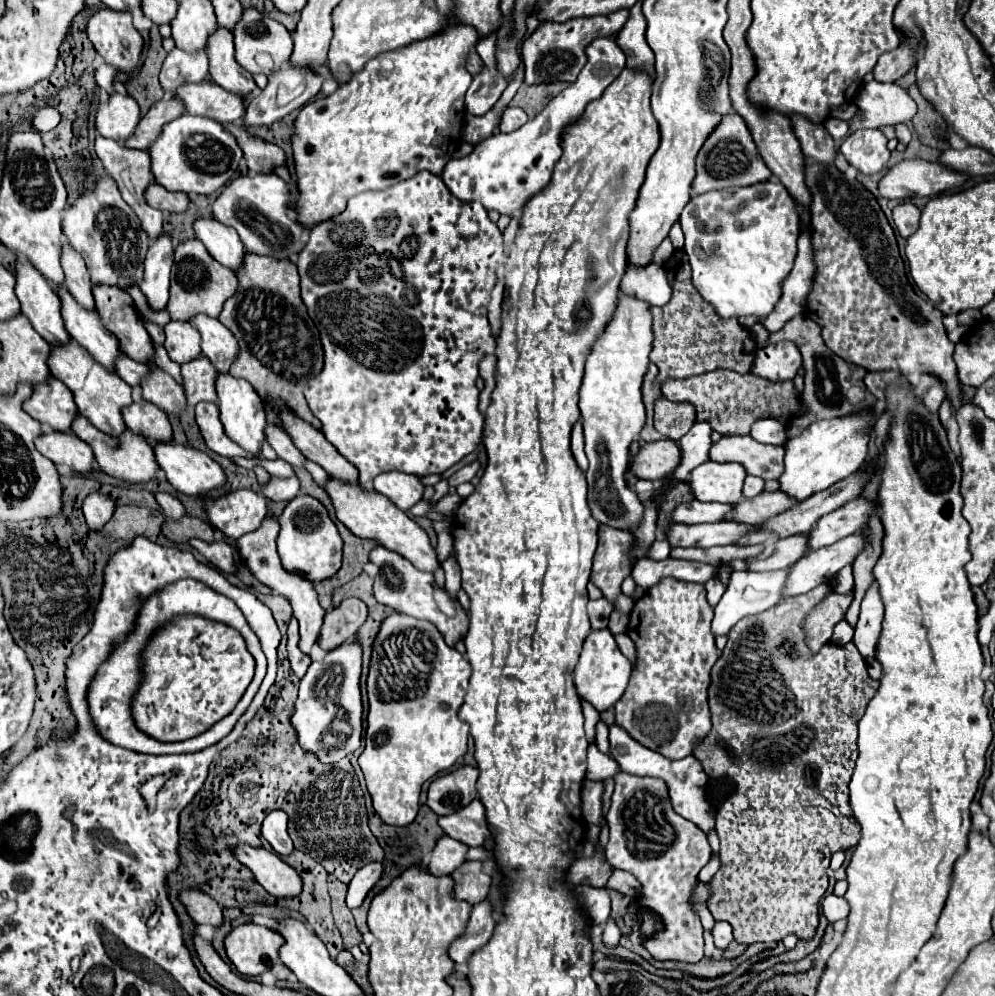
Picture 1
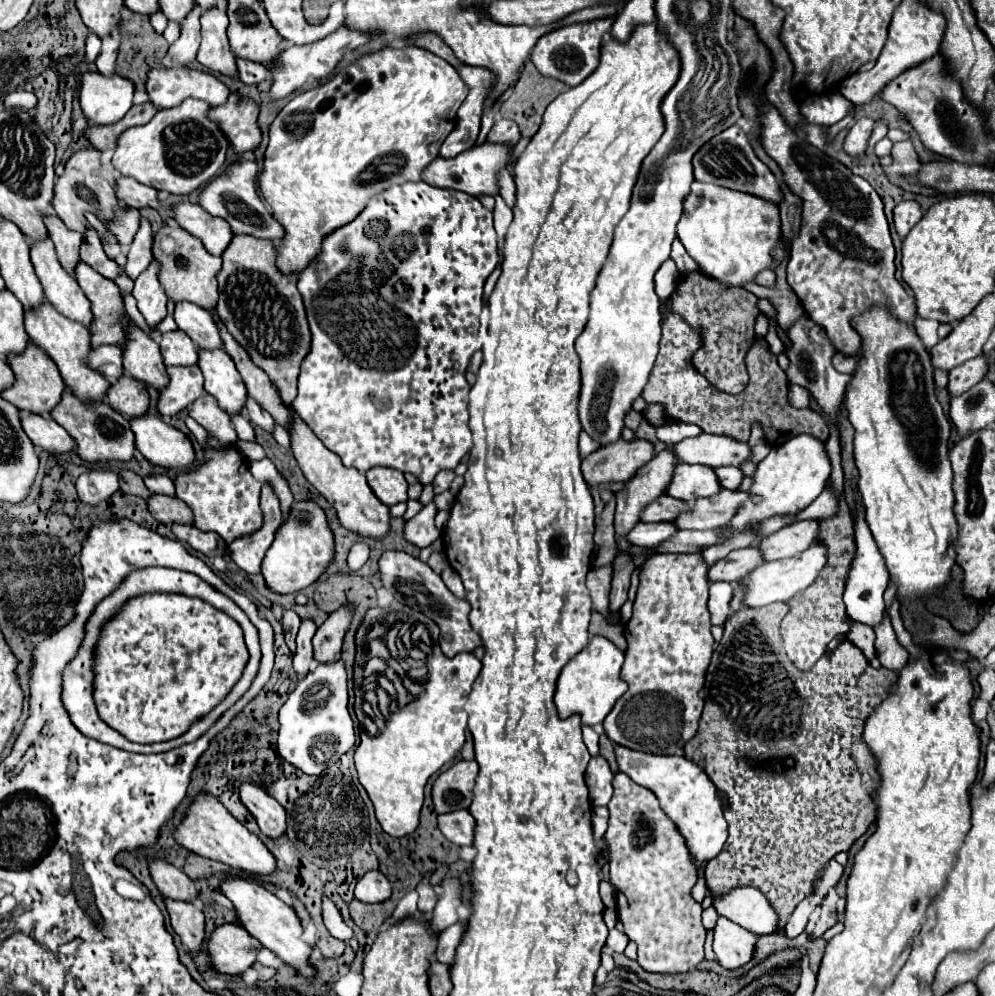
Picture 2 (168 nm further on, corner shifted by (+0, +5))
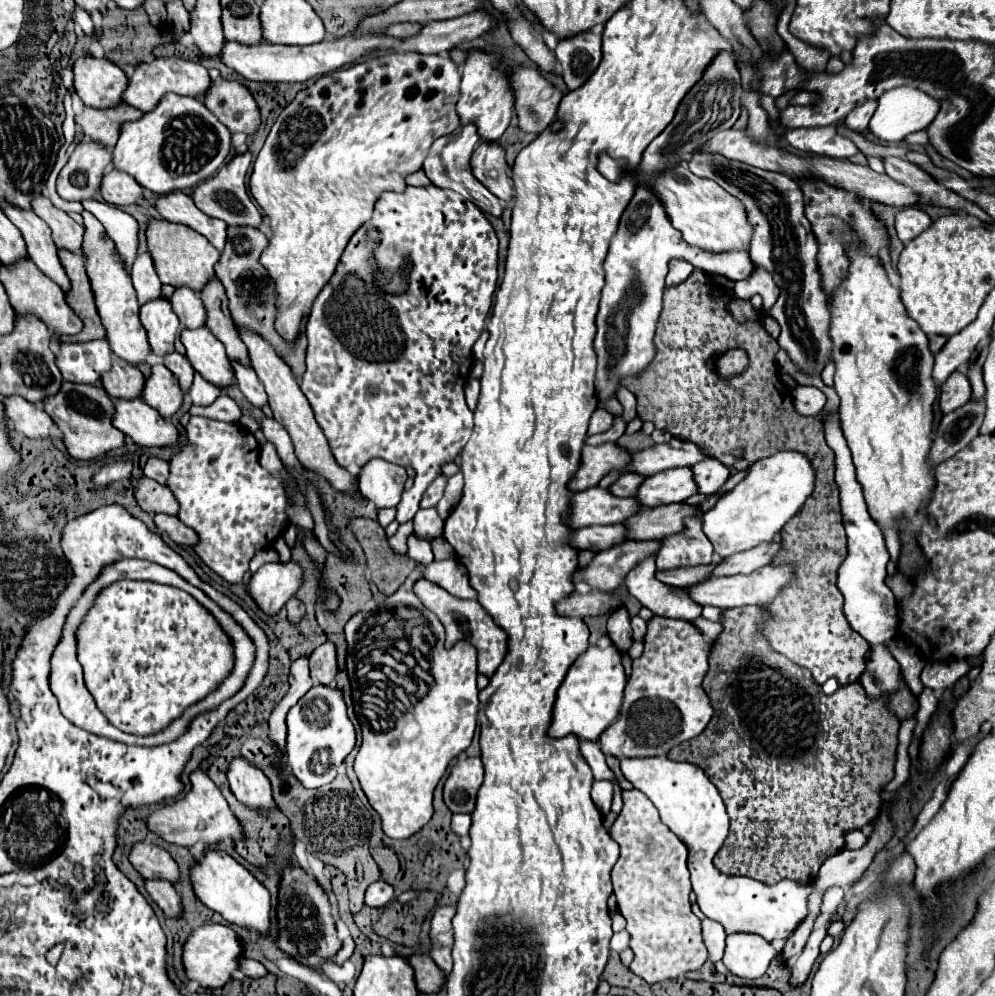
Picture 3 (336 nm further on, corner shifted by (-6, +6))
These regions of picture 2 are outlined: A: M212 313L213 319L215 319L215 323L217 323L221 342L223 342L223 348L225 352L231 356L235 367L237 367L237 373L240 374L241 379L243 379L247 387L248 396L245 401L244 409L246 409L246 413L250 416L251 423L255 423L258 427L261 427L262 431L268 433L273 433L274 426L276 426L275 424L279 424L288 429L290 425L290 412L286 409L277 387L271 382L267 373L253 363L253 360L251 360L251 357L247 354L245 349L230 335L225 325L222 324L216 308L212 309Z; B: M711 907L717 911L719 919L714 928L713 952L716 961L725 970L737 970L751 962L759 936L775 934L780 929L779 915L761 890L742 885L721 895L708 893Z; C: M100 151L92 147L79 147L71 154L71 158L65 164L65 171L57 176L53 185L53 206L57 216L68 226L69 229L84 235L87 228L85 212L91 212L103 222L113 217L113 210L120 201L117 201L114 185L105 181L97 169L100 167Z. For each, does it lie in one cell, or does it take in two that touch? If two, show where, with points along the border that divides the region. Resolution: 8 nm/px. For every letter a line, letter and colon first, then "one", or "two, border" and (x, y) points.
A: two, border (248, 395), (263, 408), (276, 423)
B: two, border (720, 917), (726, 917), (758, 936)
C: one

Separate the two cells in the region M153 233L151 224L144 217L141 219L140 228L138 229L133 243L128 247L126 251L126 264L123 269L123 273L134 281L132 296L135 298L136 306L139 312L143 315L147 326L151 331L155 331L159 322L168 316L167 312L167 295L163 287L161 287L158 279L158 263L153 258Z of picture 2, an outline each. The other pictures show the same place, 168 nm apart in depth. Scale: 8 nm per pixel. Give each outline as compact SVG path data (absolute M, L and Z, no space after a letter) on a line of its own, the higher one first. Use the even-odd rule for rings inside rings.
M142 217L137 235L126 251L126 264L123 269L123 273L133 281L137 280L138 276L151 265L151 261L154 259L153 236L151 224Z
M153 259L151 265L134 281L132 290L137 309L151 331L155 331L159 322L168 316L168 297L158 279L158 268L158 263Z

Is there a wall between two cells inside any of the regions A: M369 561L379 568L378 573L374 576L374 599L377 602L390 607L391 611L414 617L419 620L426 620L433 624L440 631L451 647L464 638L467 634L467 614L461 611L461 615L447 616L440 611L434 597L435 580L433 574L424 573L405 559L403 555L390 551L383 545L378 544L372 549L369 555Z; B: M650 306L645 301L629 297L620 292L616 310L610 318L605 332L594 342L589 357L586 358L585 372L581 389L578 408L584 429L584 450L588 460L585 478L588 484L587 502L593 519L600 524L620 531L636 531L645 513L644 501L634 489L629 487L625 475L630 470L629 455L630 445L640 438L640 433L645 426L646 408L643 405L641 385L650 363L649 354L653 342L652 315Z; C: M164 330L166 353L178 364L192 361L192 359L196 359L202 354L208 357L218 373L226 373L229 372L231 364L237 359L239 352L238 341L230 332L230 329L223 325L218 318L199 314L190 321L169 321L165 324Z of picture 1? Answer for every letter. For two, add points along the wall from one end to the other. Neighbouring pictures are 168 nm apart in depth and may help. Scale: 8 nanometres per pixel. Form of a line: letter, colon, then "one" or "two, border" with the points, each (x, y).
A: one
B: one
C: two, border (190, 321), (197, 329), (201, 339), (200, 348), (202, 353)

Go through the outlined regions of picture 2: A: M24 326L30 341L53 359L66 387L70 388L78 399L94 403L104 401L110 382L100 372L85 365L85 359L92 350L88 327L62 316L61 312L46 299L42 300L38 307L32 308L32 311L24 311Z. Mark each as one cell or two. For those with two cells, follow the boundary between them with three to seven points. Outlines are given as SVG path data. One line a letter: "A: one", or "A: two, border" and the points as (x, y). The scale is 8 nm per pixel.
A: one

